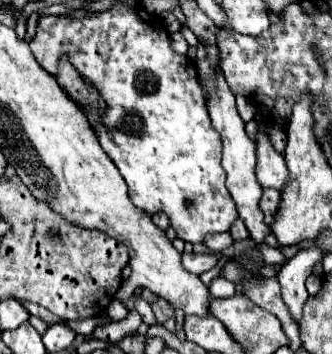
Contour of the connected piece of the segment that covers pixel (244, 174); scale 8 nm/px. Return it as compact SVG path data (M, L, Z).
M201 60L197 64L197 70L199 70L199 76L205 80L207 88L209 88L209 102L207 102L207 110L209 110L209 116L213 120L213 128L221 134L221 140L223 140L223 168L227 172L227 190L229 194L233 196L235 204L237 204L237 210L239 210L239 216L243 218L251 238L261 244L263 238L271 232L271 228L263 222L263 214L259 210L259 200L261 200L261 184L257 182L255 178L255 162L257 162L257 156L255 156L255 142L247 138L245 134L245 124L241 120L241 116L237 114L237 108L235 108L235 96L233 92L229 90L227 82L225 82L225 76L221 70L213 70L213 64L211 60Z

